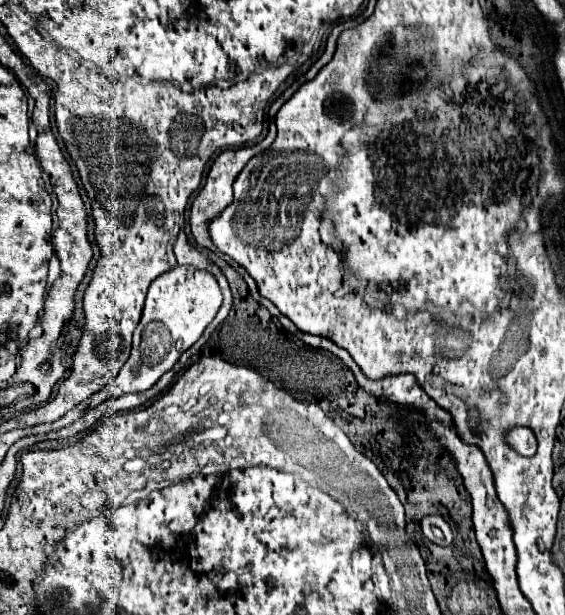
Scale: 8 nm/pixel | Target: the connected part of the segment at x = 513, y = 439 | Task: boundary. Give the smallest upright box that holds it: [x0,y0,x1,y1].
[506,426,536,456]

